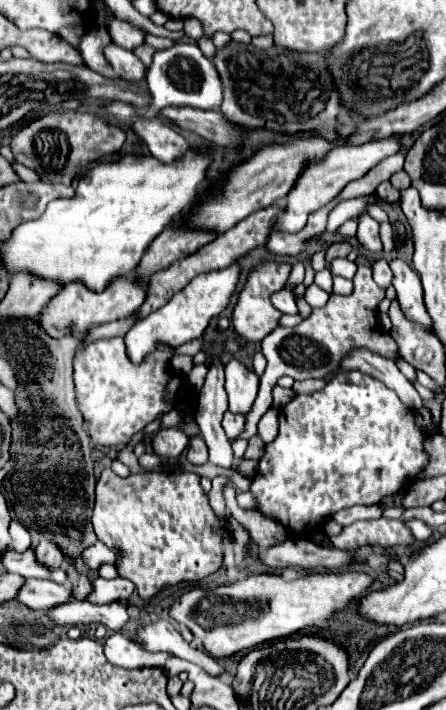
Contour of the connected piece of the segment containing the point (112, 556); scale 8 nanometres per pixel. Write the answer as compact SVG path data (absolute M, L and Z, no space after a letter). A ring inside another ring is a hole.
M96 542L94 546L90 546L88 550L82 552L82 560L84 560L86 568L92 572L100 570L102 564L116 566L116 558L120 558L120 550L108 550L108 546L104 546L104 542Z

